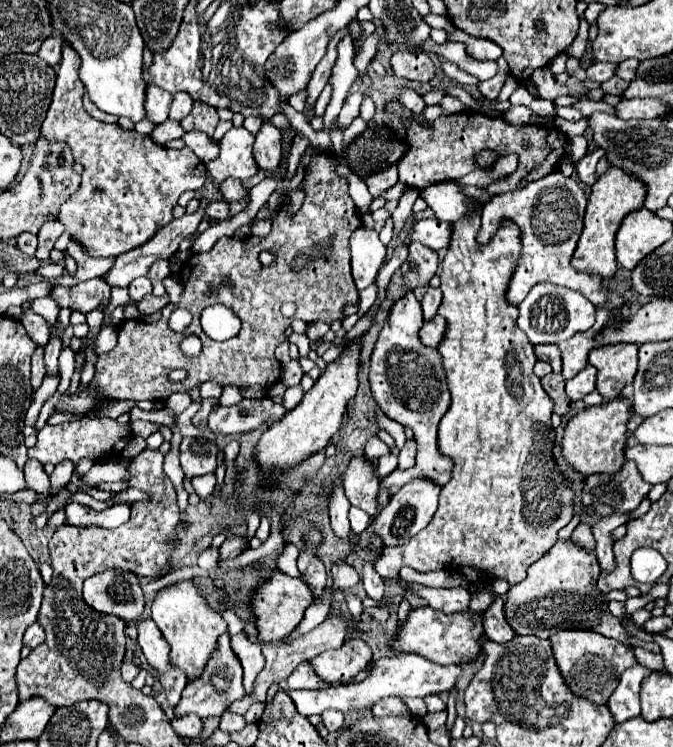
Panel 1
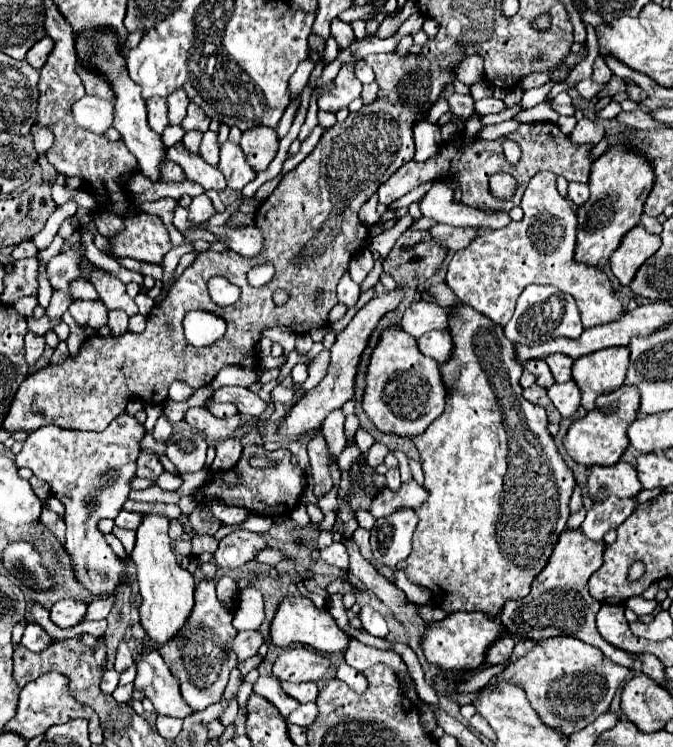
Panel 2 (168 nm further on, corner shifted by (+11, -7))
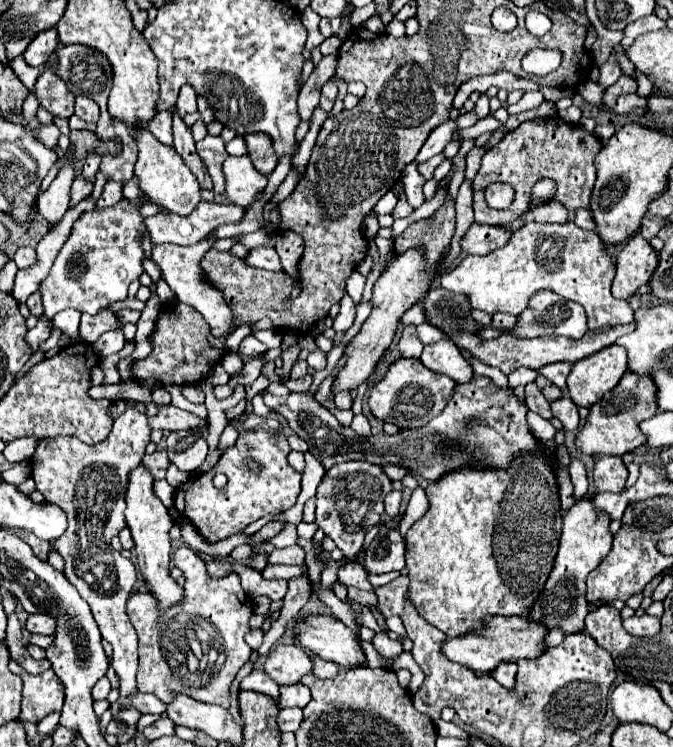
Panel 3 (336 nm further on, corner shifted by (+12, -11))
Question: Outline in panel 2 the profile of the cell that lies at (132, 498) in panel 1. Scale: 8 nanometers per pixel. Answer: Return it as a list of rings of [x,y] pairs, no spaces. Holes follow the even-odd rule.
[[[201,470],[201,472],[195,472],[195,474],[183,474],[181,476],[183,484],[177,490],[177,494],[181,494],[181,496],[195,496],[195,492],[203,488],[207,476],[209,476],[209,470]]]

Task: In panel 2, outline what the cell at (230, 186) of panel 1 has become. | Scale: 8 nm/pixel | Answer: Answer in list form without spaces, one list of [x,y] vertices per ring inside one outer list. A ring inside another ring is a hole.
[[[181,142],[167,150],[167,158],[169,158],[171,162],[181,164],[185,176],[187,176],[191,182],[201,184],[205,190],[217,190],[217,192],[221,192],[221,190],[227,188],[223,174],[221,174],[215,166],[209,166],[201,156],[187,152]]]

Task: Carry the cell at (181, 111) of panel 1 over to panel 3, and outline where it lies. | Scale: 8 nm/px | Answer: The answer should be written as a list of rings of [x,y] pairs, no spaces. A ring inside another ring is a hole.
[[[188,84],[182,86],[182,90],[180,90],[178,102],[176,102],[176,110],[178,110],[180,116],[186,116],[186,114],[192,114],[192,112],[198,110],[196,108],[196,92]]]

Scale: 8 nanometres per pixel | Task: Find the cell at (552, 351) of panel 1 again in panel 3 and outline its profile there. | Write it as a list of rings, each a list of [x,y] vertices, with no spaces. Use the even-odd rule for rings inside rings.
[[[538,376],[538,378],[536,378],[536,384],[538,384],[538,388],[542,390],[542,394],[546,396],[548,402],[552,402],[552,400],[560,400],[560,398],[562,398],[562,390],[556,388],[552,382],[544,380],[544,376]]]

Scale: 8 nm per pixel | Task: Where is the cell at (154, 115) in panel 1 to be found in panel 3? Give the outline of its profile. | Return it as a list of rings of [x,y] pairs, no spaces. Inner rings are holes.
[[[158,112],[152,122],[148,124],[148,130],[160,140],[160,144],[172,146],[172,114],[170,112]]]

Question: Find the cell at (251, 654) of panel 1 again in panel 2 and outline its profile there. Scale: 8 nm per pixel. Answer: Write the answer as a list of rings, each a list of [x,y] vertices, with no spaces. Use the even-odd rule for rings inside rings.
[[[239,632],[231,642],[231,650],[237,654],[237,664],[243,664],[247,658],[255,656],[261,644],[263,636],[259,632]]]

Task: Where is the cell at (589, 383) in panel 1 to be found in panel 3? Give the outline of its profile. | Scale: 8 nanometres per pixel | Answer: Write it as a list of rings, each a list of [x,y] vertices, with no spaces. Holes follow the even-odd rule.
[[[560,398],[560,400],[552,402],[552,414],[554,414],[554,418],[558,418],[562,422],[564,430],[576,430],[580,424],[578,406],[570,398]]]

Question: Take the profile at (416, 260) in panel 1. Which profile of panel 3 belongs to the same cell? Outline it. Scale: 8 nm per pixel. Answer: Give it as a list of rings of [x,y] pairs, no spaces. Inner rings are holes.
[[[448,194],[444,204],[436,210],[434,220],[420,220],[410,224],[394,242],[394,252],[402,254],[412,246],[424,246],[426,258],[436,262],[448,248],[454,236],[454,198]]]

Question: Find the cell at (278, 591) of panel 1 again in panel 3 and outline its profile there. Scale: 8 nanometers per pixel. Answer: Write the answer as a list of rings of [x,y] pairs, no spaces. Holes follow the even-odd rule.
[[[310,616],[300,620],[296,636],[306,652],[338,666],[362,666],[366,662],[356,634],[334,616]]]

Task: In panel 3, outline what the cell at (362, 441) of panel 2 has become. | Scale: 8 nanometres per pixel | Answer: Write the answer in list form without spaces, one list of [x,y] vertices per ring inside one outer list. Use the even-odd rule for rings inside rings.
[[[356,414],[350,428],[358,434],[358,436],[370,436],[370,422],[364,414]]]

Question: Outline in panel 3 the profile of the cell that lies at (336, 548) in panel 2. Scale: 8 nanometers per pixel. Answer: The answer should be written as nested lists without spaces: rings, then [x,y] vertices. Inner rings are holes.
[[[346,564],[340,568],[338,572],[338,580],[344,586],[354,586],[360,590],[372,590],[372,584],[368,582],[368,576],[364,572],[364,568],[360,568],[360,564]]]

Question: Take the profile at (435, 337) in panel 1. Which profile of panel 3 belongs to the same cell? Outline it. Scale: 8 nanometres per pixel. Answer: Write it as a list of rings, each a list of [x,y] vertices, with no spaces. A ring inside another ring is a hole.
[[[440,340],[432,346],[424,346],[420,360],[432,372],[450,376],[456,384],[464,384],[474,378],[470,362],[462,356],[462,352],[450,340]]]

